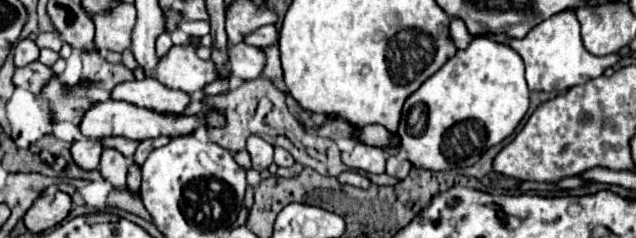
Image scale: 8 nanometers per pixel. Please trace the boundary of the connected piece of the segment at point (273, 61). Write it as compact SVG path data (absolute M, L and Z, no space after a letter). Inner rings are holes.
M276 45L266 47L264 53L266 53L266 69L264 69L264 75L270 81L282 81L282 67L280 67L280 51L278 51L278 47Z

